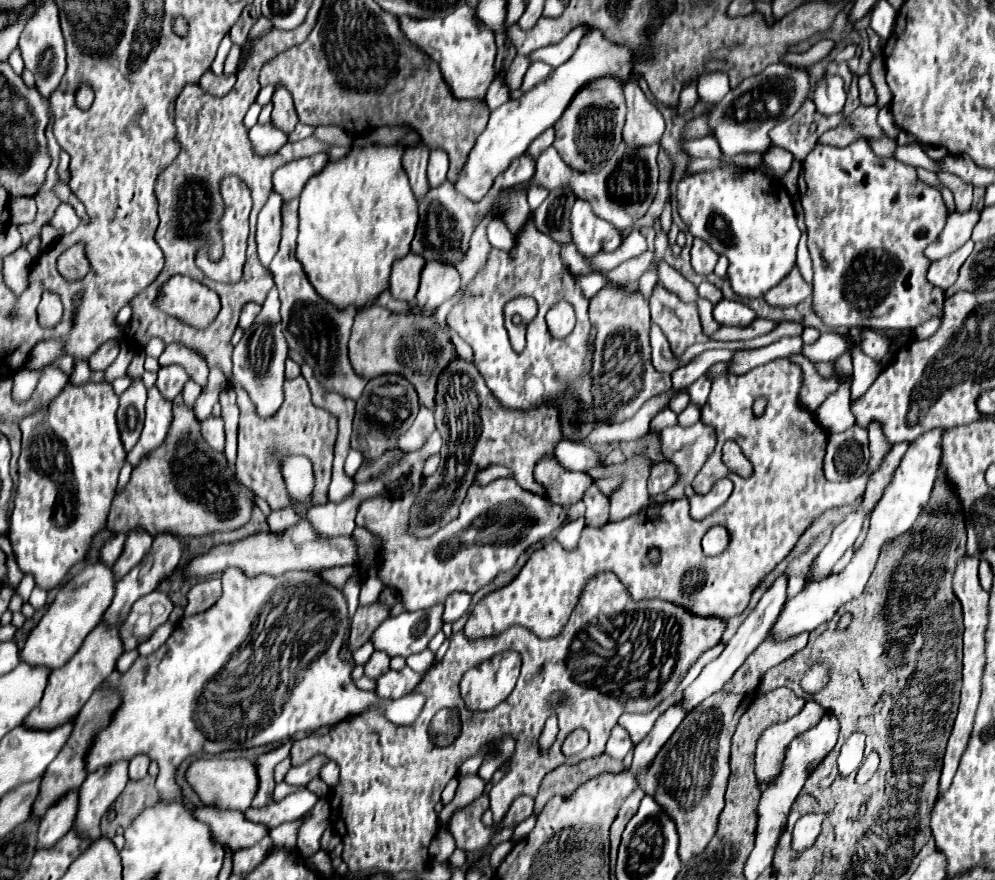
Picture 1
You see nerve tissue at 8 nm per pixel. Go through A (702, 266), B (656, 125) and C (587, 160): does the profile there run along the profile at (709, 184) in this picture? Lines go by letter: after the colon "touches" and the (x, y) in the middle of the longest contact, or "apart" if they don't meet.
A: touches (708, 244)
B: apart
C: apart

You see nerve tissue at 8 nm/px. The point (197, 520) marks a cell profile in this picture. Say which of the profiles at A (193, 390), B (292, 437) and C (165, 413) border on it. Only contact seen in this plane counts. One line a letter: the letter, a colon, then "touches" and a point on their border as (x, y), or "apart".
A: touches (185, 402)
B: touches (247, 489)
C: touches (163, 440)

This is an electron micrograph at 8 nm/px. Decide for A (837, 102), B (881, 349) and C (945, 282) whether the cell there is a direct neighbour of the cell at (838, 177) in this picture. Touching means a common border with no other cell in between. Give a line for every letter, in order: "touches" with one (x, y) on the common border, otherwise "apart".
A: apart
B: touches (870, 328)
C: touches (930, 281)

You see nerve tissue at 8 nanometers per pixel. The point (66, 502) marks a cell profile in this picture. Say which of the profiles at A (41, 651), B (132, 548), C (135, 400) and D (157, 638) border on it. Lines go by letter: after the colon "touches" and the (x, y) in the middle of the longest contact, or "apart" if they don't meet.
A: touches (63, 580)
B: apart
C: touches (118, 427)
D: apart

